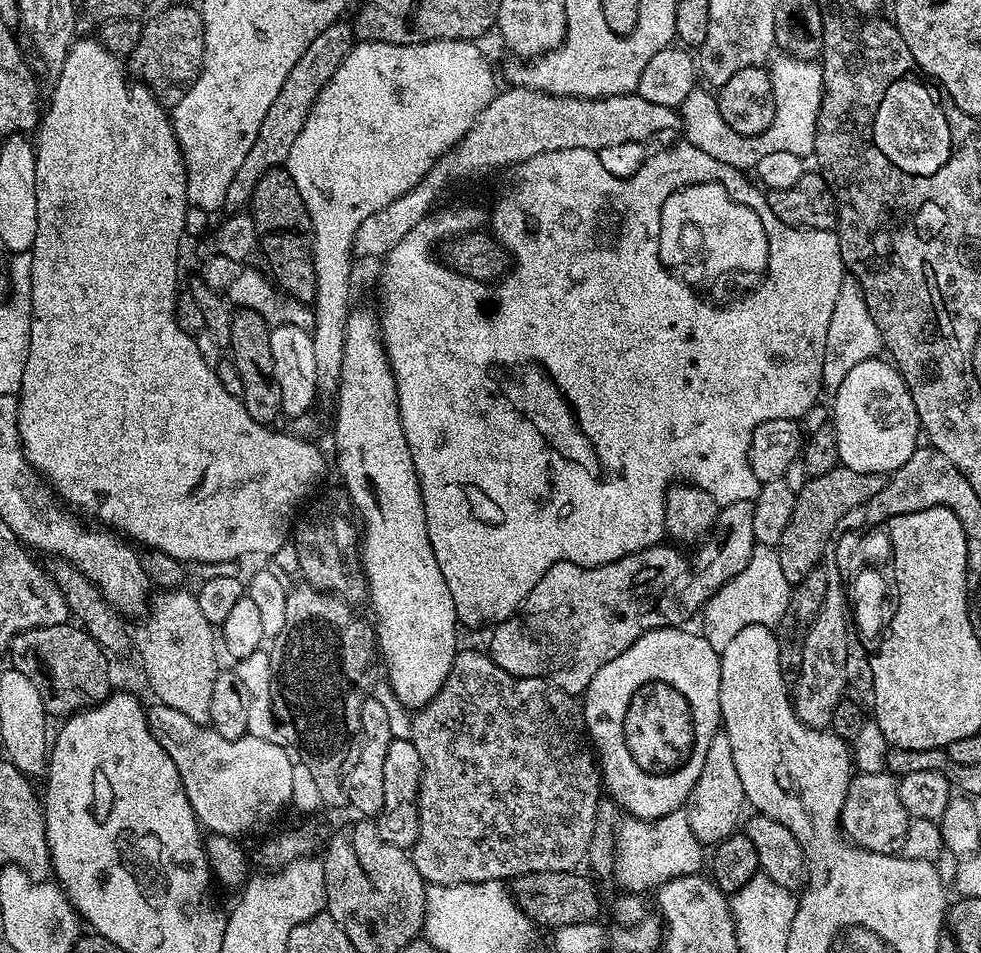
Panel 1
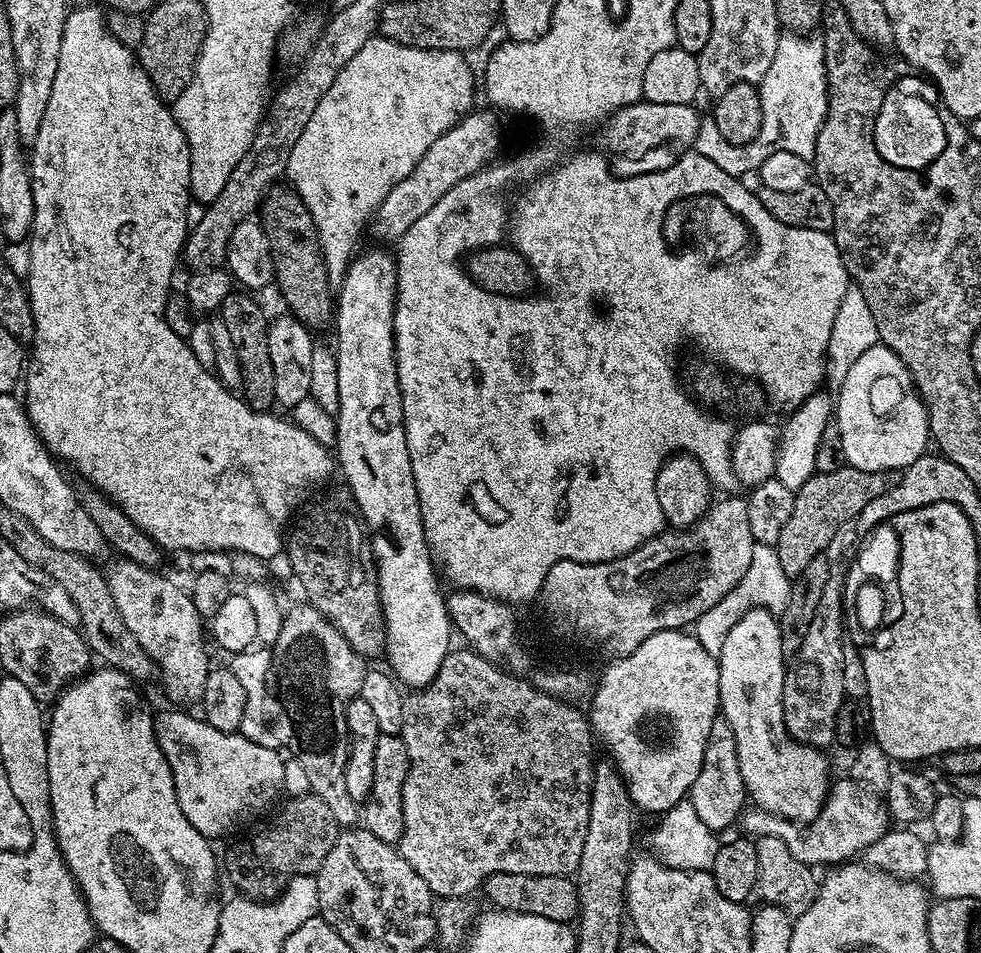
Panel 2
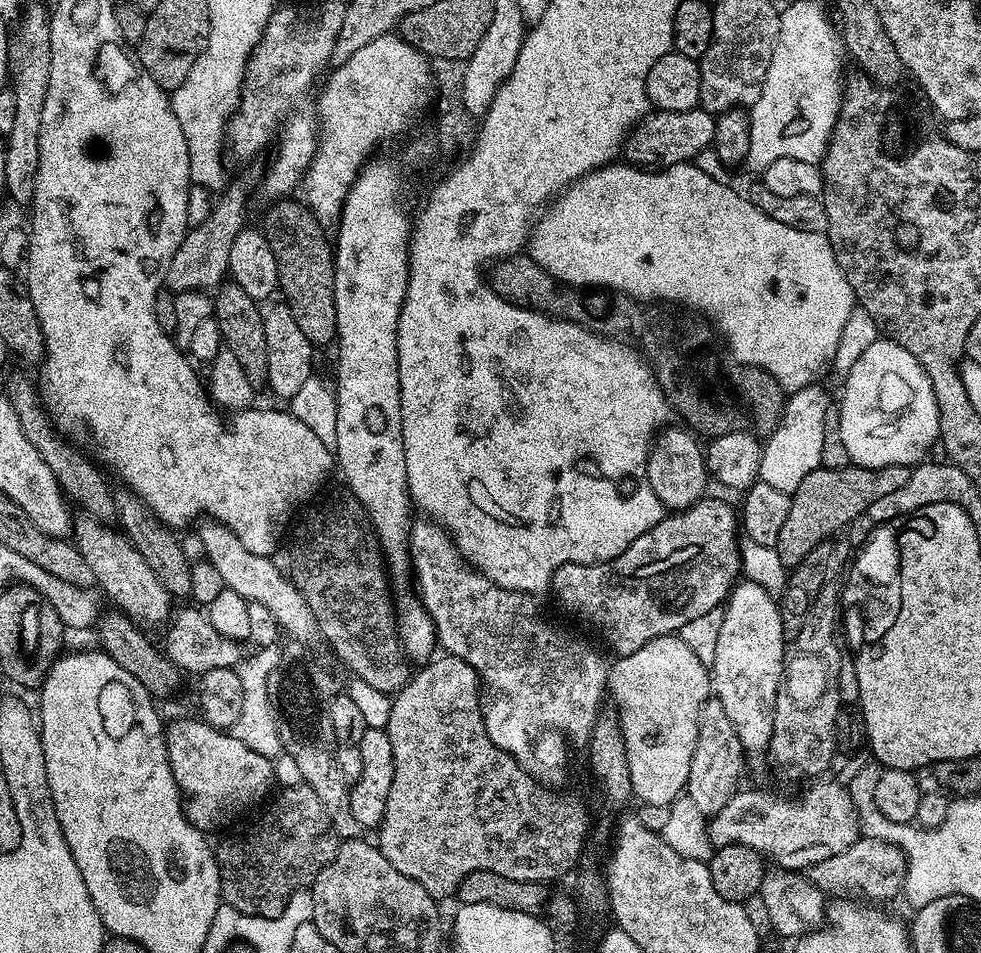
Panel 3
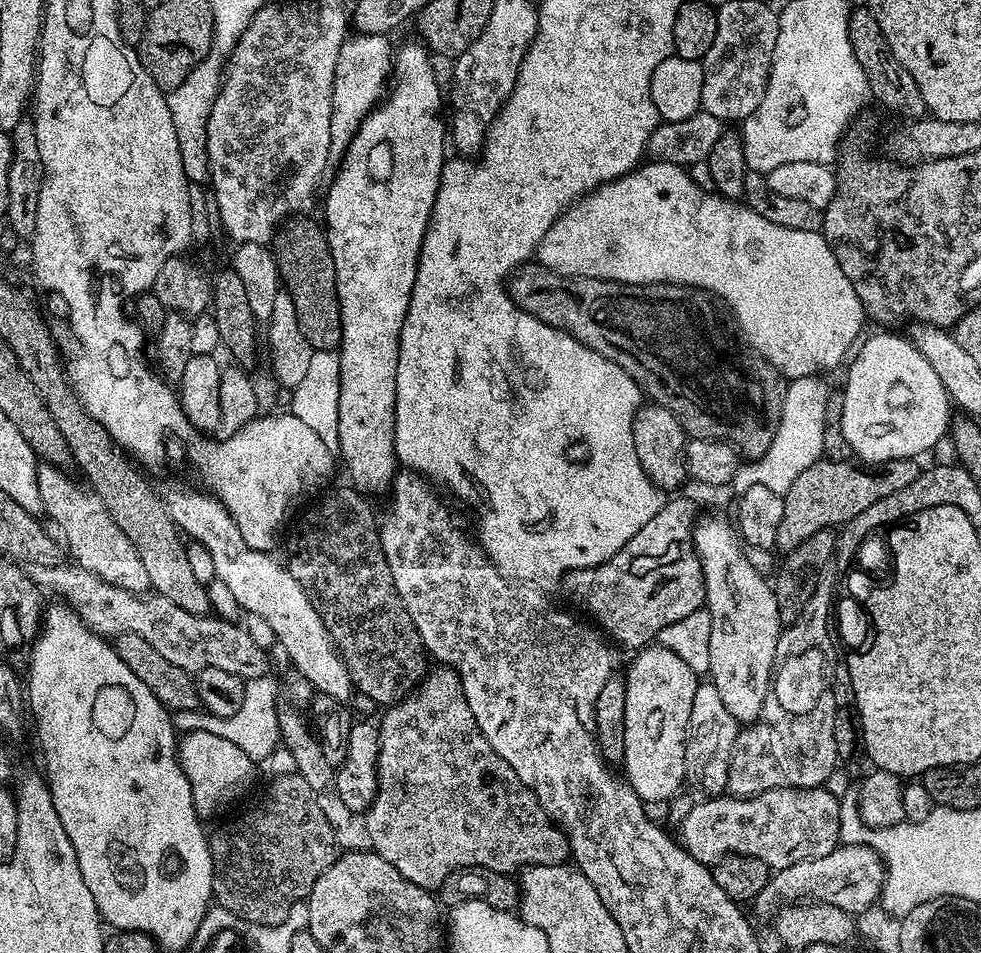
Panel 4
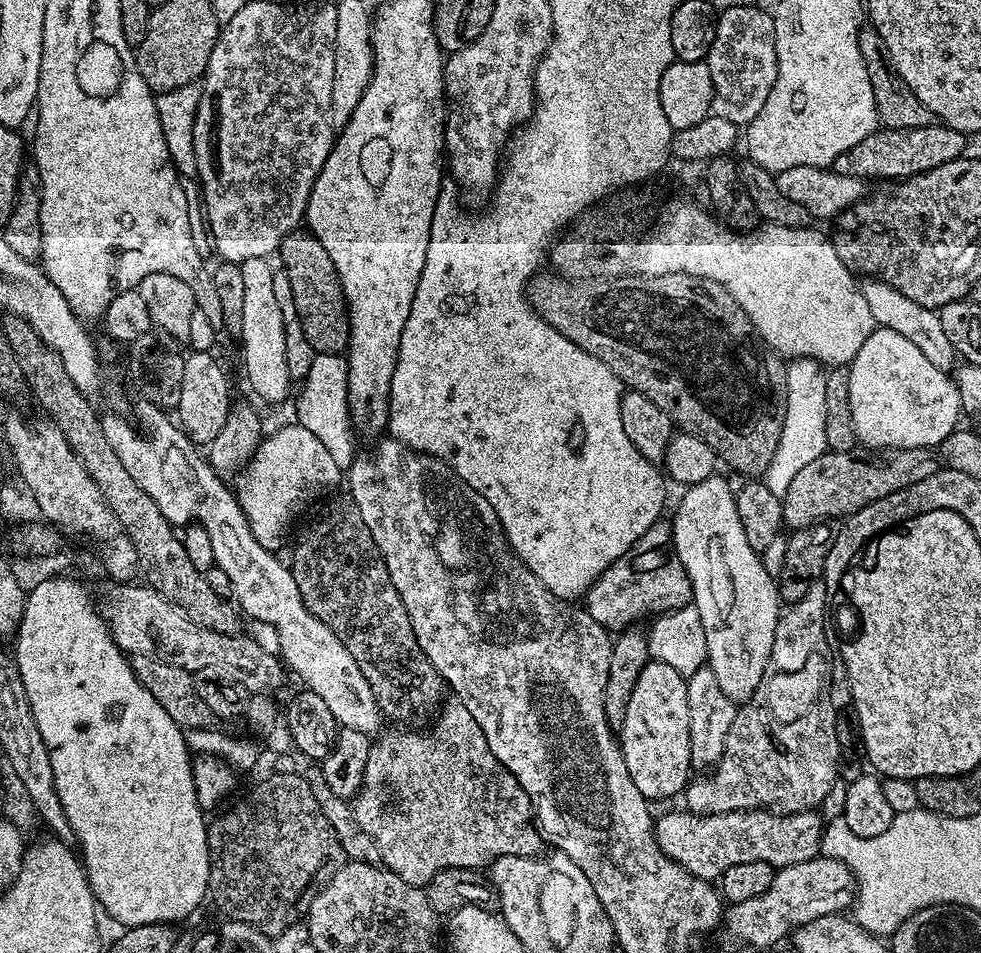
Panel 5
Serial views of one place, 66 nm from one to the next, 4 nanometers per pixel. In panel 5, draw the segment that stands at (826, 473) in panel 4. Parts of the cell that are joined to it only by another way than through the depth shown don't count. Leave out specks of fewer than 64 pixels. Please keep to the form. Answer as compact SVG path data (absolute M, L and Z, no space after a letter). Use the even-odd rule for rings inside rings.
M882 448L879 450L853 450L850 452L830 452L825 450L814 462L802 466L794 478L782 492L784 501L784 528L797 530L806 526L835 521L835 516L847 518L853 516L862 506L870 506L870 502L878 502L878 498L886 498L886 494L895 494L898 490L906 490L906 486L914 486L914 482L922 482L930 478L938 470L937 453L930 448Z

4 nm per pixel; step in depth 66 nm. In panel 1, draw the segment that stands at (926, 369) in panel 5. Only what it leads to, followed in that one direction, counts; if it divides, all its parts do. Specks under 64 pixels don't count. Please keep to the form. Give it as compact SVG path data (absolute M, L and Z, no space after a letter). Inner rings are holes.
M873 358L854 366L850 374L843 379L841 386L834 394L836 405L832 408L831 419L836 425L838 434L838 454L840 464L850 470L859 472L882 472L891 474L897 472L914 454L922 440L920 419L914 410L914 398L906 386L903 376L896 365L887 359Z

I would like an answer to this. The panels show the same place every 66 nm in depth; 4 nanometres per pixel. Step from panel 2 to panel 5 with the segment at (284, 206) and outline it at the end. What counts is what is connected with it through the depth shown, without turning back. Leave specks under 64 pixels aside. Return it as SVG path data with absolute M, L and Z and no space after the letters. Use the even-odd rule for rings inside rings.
M297 230L280 244L279 256L279 267L290 278L290 294L294 294L294 310L298 314L302 334L306 334L306 342L310 342L312 349L322 355L343 353L348 347L350 334L348 303L336 264L330 254L326 254L326 246L322 246L322 242L318 242L311 232Z

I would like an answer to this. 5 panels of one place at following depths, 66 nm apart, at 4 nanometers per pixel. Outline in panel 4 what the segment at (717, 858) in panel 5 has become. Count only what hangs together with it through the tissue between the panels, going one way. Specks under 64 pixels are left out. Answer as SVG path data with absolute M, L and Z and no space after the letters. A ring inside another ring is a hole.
M827 787L818 788L775 788L757 796L743 798L704 798L693 803L691 810L679 821L679 843L698 862L717 864L729 854L734 856L756 856L766 862L769 870L777 870L804 862L806 859L821 858L837 848L840 840L840 802L837 793L827 792Z

